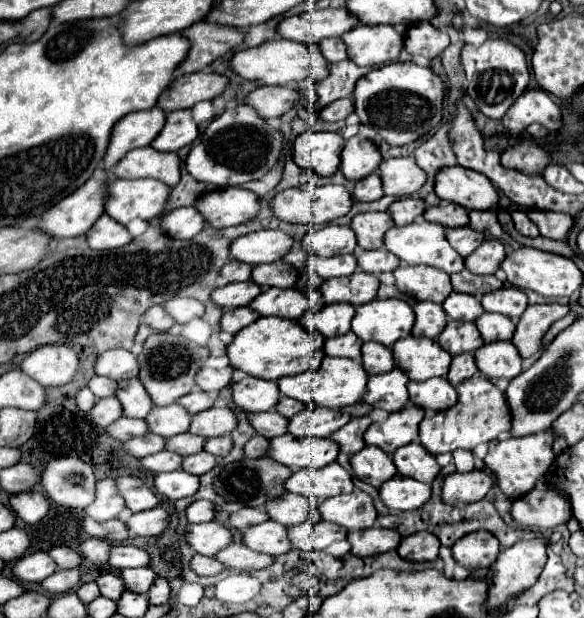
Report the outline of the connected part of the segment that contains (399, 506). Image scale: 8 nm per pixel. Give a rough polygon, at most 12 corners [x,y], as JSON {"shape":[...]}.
{"shape":[[402,475],[382,483],[388,509],[408,511],[428,501],[430,485]]}

